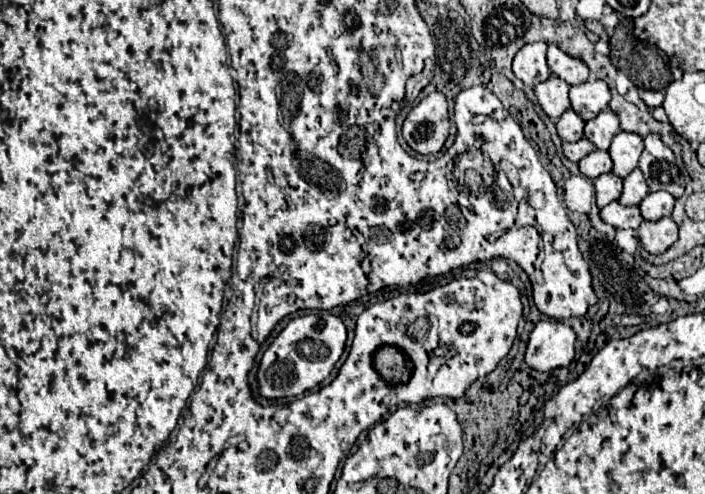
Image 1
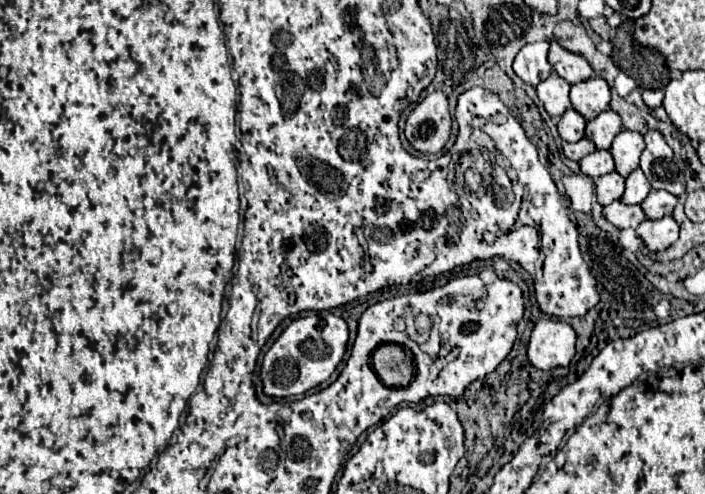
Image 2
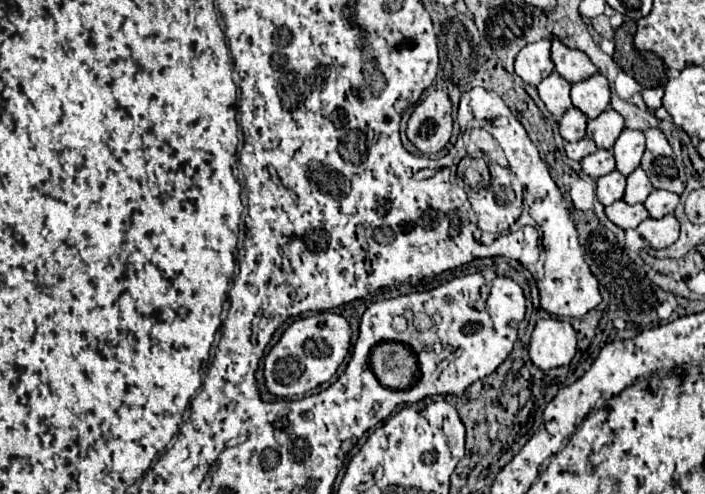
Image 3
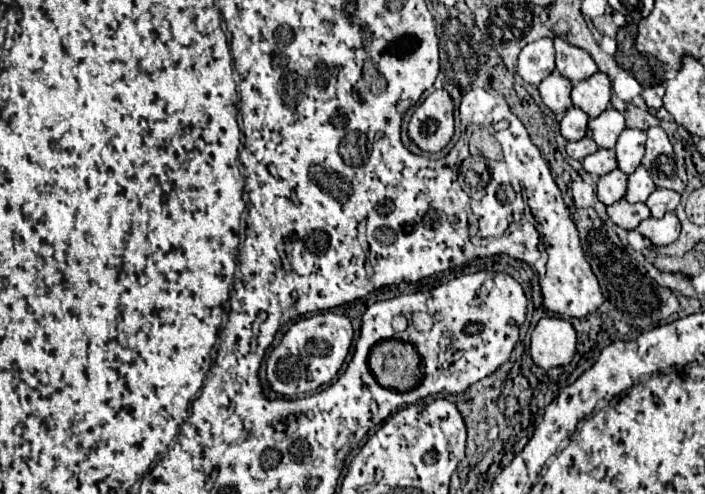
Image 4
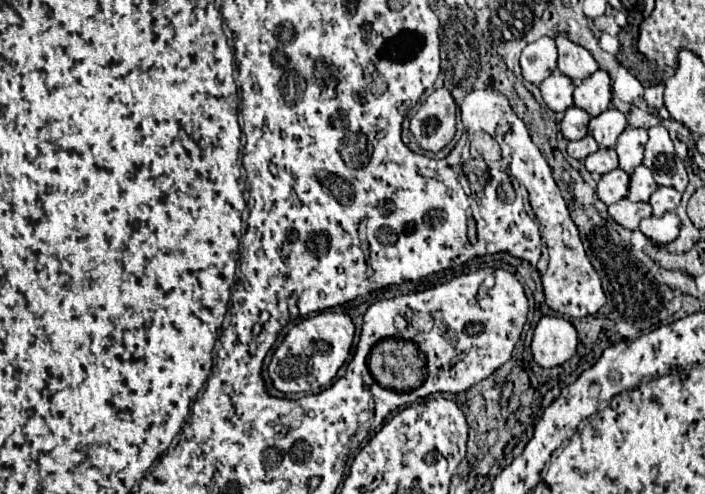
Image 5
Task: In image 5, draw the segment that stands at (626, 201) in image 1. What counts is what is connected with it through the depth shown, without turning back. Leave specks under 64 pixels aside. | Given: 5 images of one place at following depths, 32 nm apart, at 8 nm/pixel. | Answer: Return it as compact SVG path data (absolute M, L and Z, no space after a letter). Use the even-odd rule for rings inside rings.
M640 164L634 170L634 174L630 176L630 186L628 186L628 196L626 198L630 202L646 202L656 188L658 186L652 180L652 172L648 172L648 168L644 168L644 164Z

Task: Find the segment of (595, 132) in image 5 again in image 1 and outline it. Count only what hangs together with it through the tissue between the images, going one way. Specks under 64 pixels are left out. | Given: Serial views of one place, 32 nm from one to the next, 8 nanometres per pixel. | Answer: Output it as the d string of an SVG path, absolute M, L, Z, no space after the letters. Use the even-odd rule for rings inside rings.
M602 110L596 118L588 120L584 126L584 138L588 138L600 150L608 150L610 140L618 132L620 132L620 120L612 110Z

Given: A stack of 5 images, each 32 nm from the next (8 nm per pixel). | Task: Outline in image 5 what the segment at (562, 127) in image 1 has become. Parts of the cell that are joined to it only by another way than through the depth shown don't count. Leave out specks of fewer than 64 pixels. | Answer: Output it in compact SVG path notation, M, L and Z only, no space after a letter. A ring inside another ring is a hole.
M568 108L562 122L560 122L560 132L566 140L582 140L588 134L588 122L590 116L582 108Z

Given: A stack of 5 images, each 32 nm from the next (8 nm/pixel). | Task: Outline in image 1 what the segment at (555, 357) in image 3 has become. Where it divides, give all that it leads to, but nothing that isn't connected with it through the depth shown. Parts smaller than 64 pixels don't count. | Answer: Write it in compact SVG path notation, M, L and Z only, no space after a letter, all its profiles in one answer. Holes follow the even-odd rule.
M540 320L528 340L524 360L530 368L546 372L568 366L574 358L574 330L560 320Z

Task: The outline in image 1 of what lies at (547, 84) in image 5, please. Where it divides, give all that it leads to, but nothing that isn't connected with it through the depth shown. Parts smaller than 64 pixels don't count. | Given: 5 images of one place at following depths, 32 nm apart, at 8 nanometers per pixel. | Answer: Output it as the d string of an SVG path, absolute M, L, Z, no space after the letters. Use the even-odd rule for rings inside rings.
M550 76L546 82L534 86L534 94L540 102L540 108L554 120L558 120L570 108L568 90L570 86L558 76Z

